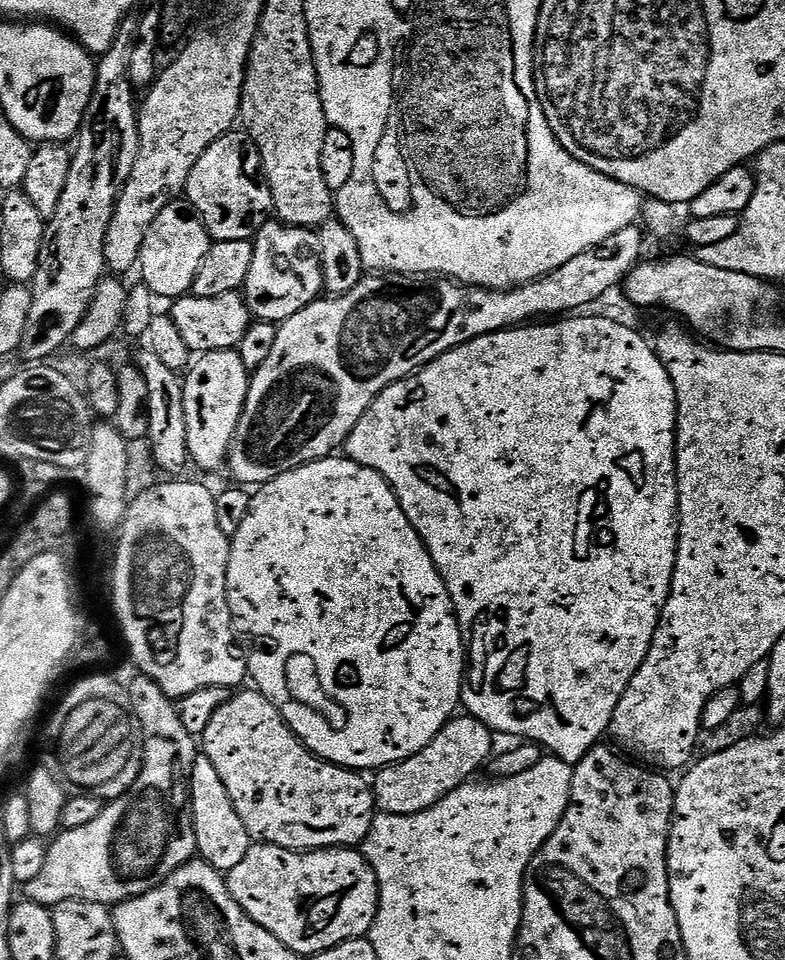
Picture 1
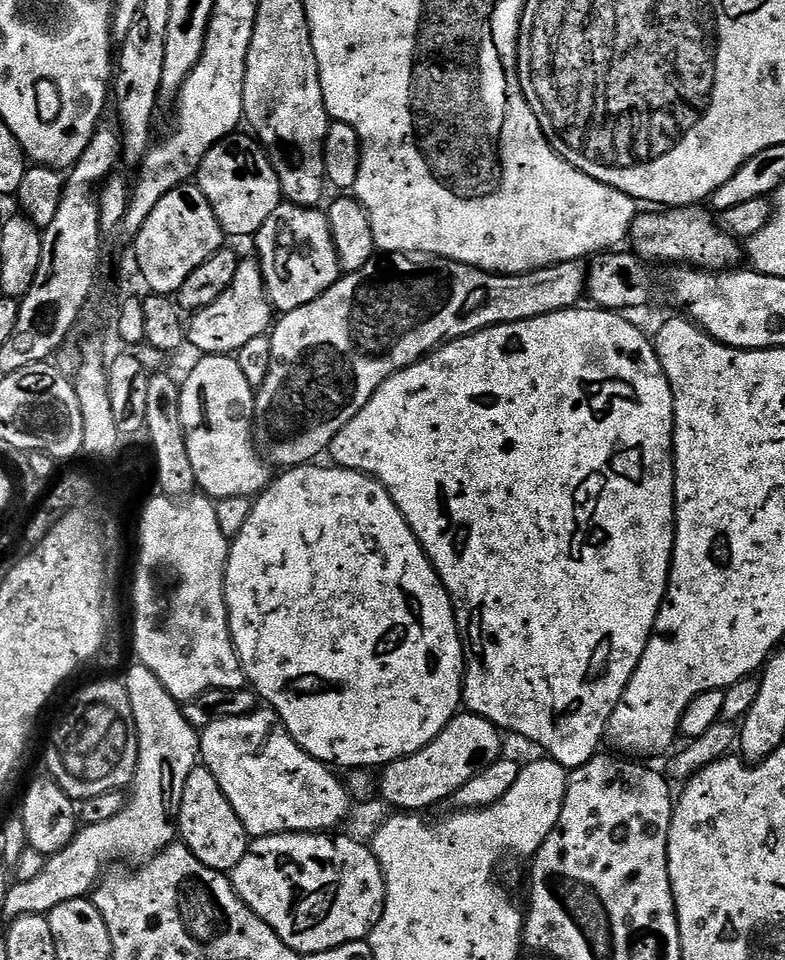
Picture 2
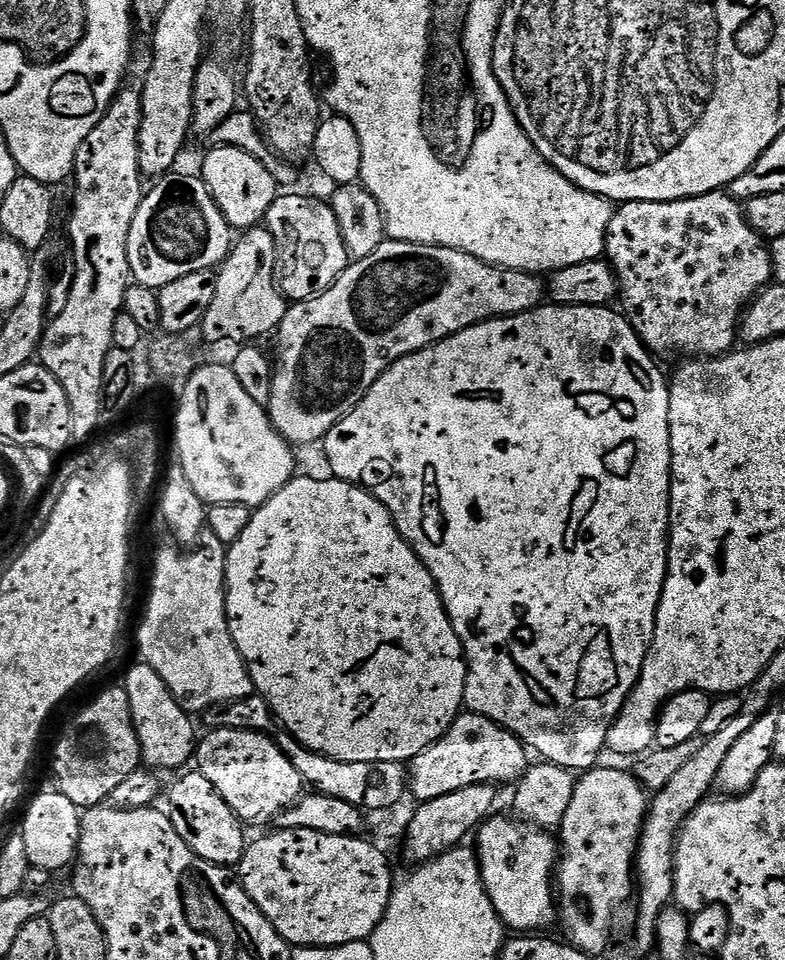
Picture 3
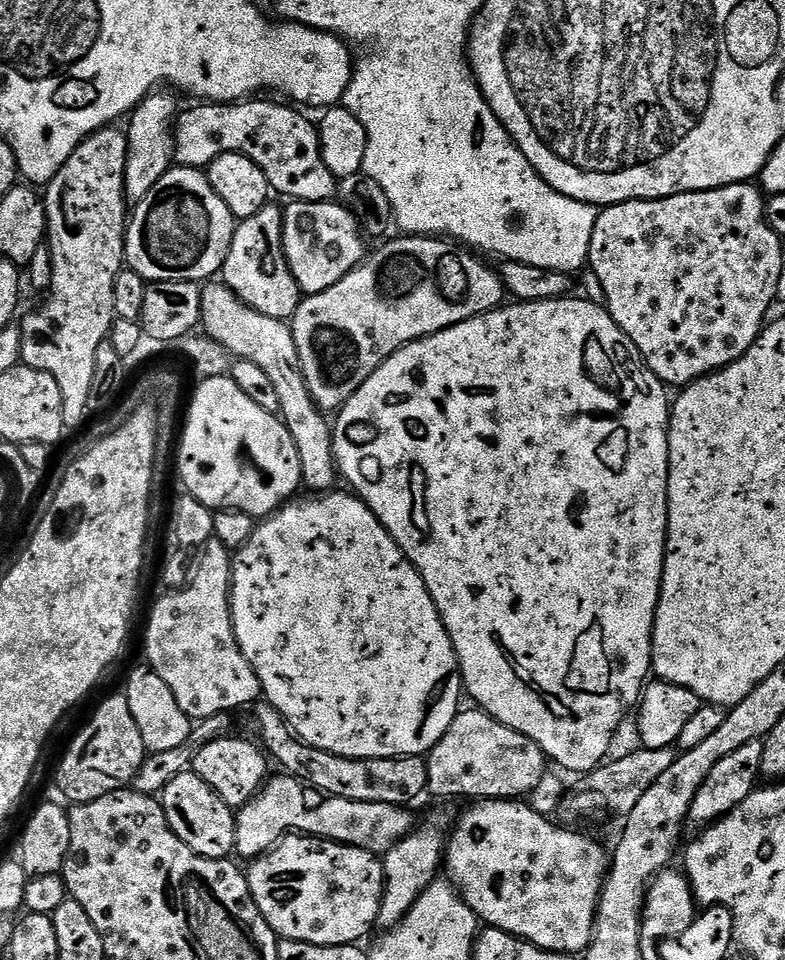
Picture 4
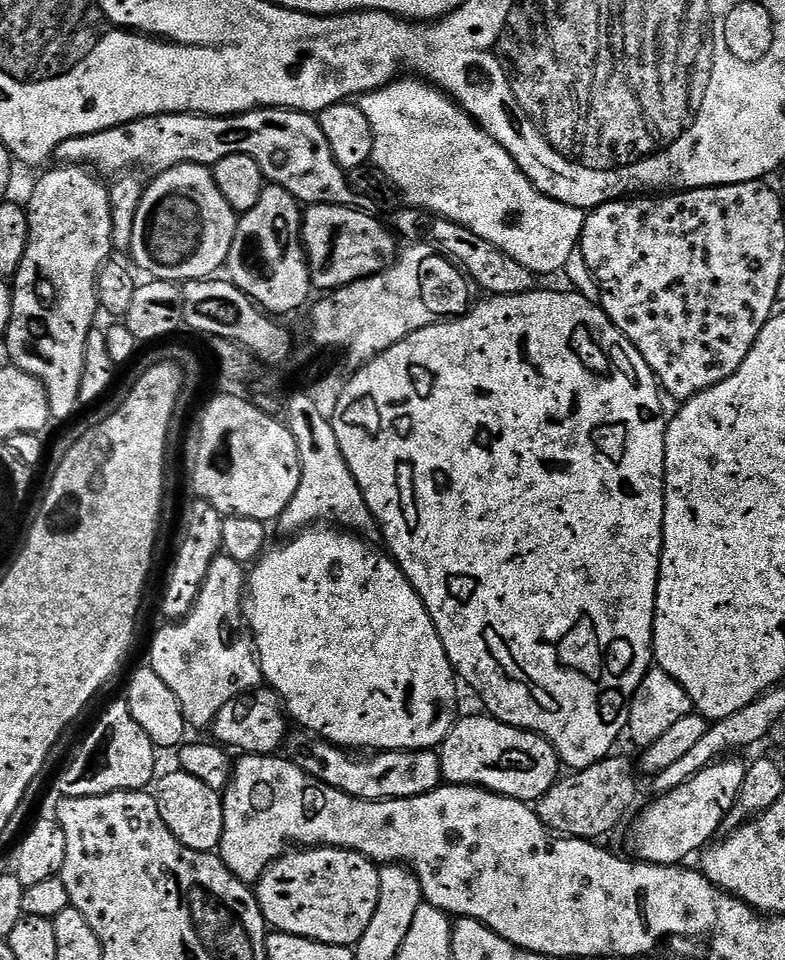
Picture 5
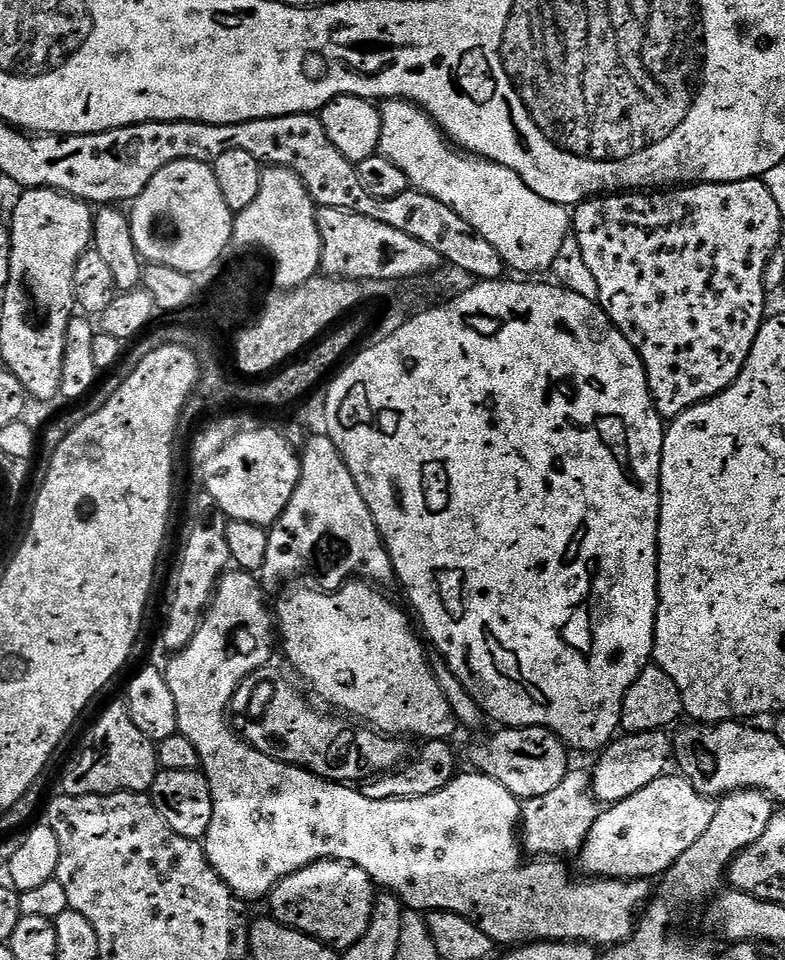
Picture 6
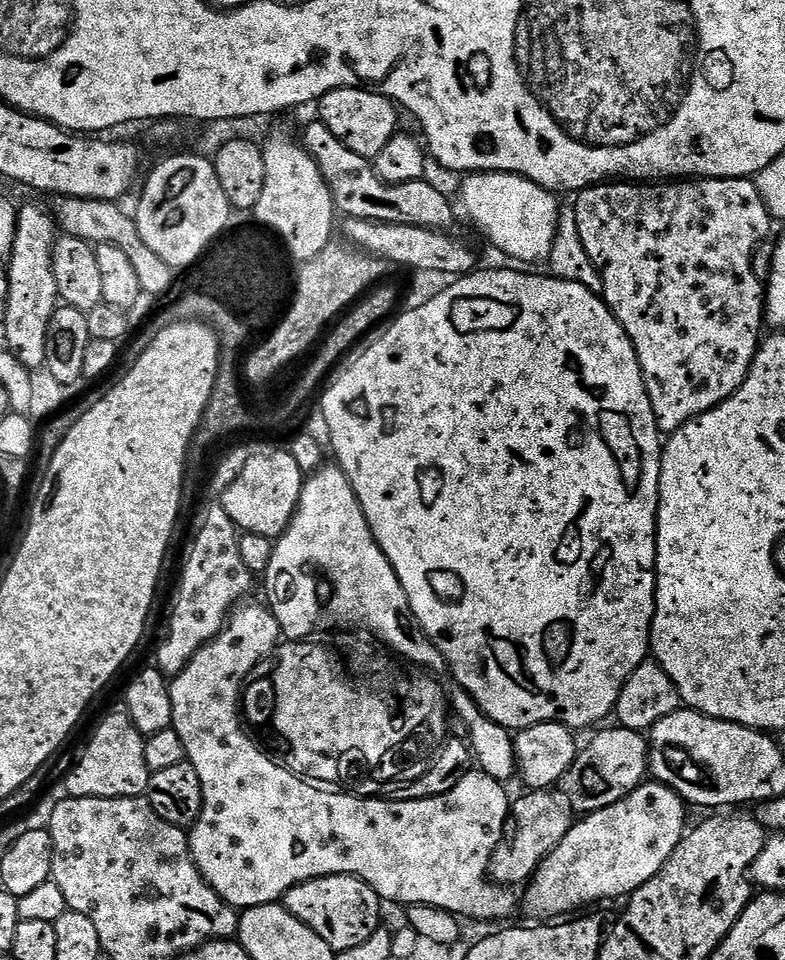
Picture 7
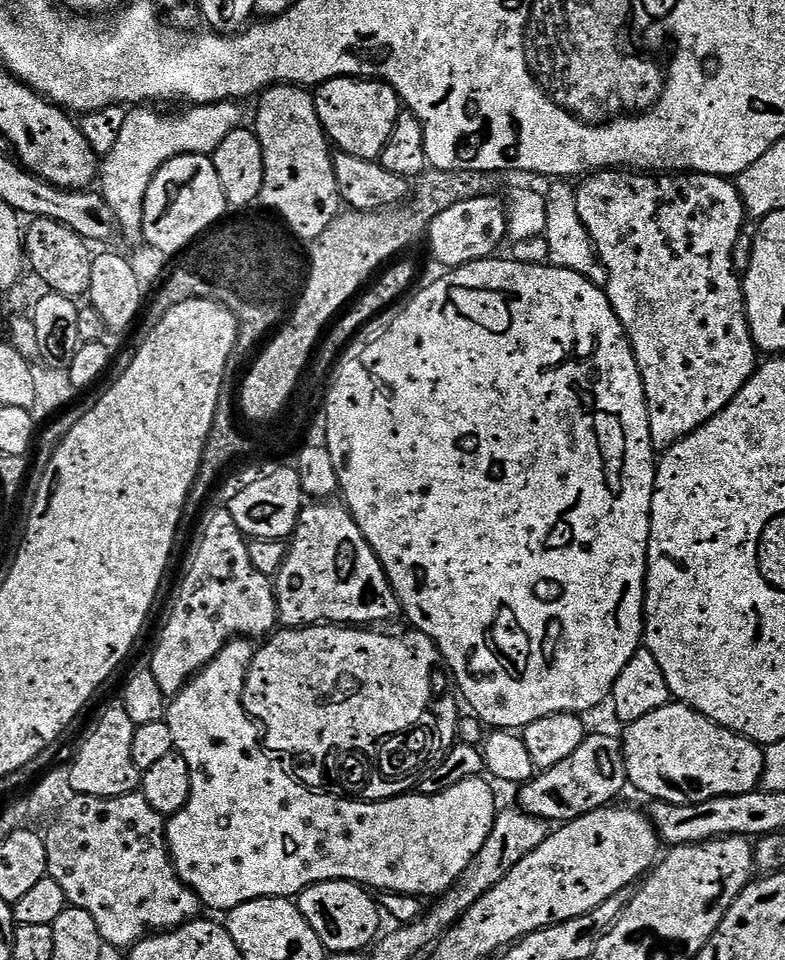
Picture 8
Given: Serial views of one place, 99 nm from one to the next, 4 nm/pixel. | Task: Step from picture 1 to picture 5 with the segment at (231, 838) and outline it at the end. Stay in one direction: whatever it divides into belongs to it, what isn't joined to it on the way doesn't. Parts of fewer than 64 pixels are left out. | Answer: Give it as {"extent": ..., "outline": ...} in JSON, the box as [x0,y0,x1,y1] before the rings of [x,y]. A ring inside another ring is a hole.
{"extent":[154,770,223,852],"outline":[[[173,770],[163,776],[164,773],[155,781],[154,795],[162,814],[162,822],[170,826],[170,834],[174,834],[174,838],[178,838],[182,846],[190,846],[190,850],[216,852],[222,842],[223,795],[206,786],[206,782],[194,778],[194,774]]]}

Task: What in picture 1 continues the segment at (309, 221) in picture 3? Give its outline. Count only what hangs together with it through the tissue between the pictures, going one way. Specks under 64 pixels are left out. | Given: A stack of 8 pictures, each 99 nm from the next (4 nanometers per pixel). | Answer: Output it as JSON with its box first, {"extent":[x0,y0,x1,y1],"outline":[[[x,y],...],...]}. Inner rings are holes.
{"extent":[242,219,323,326],"outline":[[[269,219],[254,237],[254,262],[242,289],[253,317],[279,326],[298,310],[321,299],[323,292],[319,235],[311,228],[296,228],[279,219]]]}

